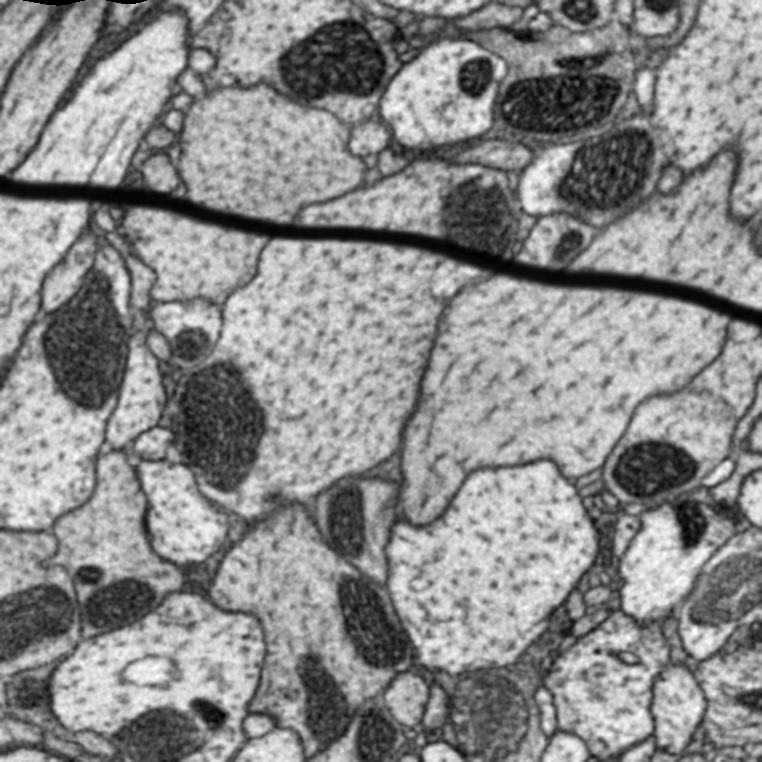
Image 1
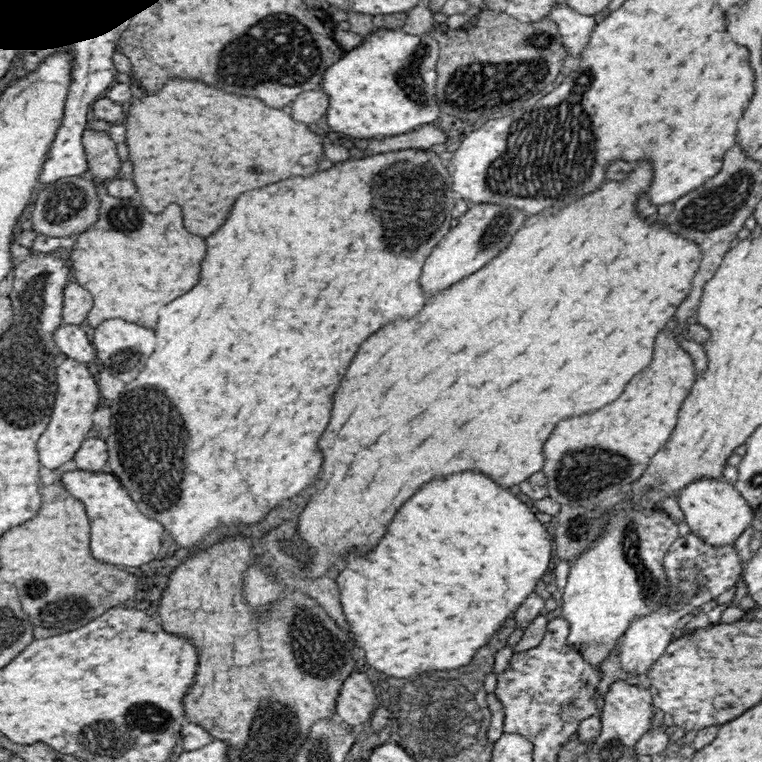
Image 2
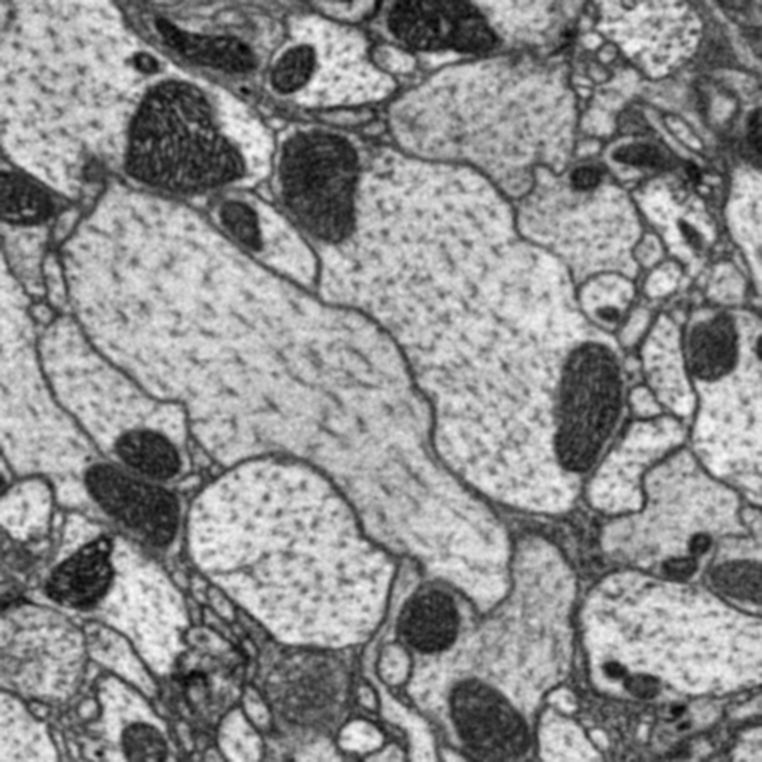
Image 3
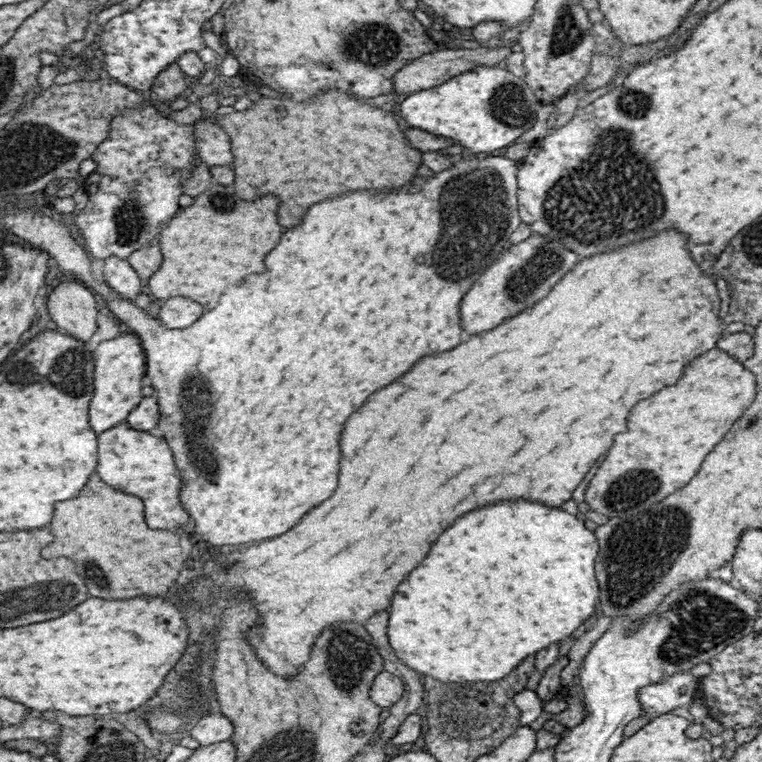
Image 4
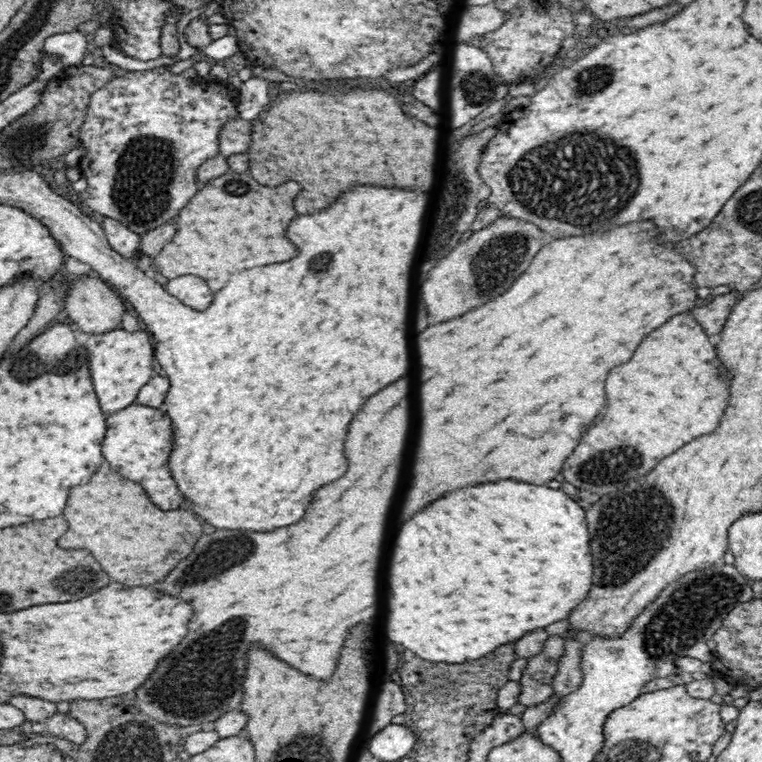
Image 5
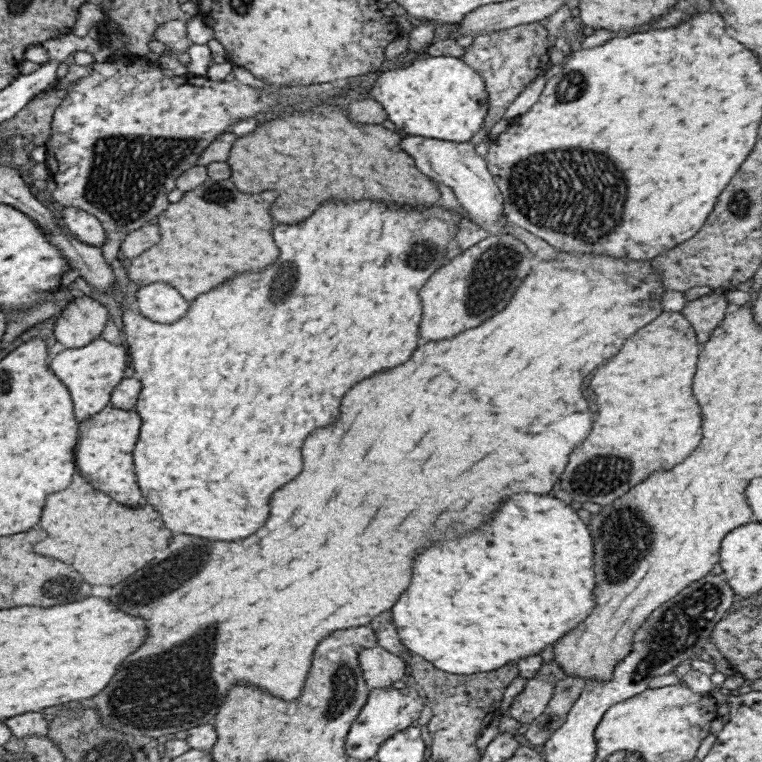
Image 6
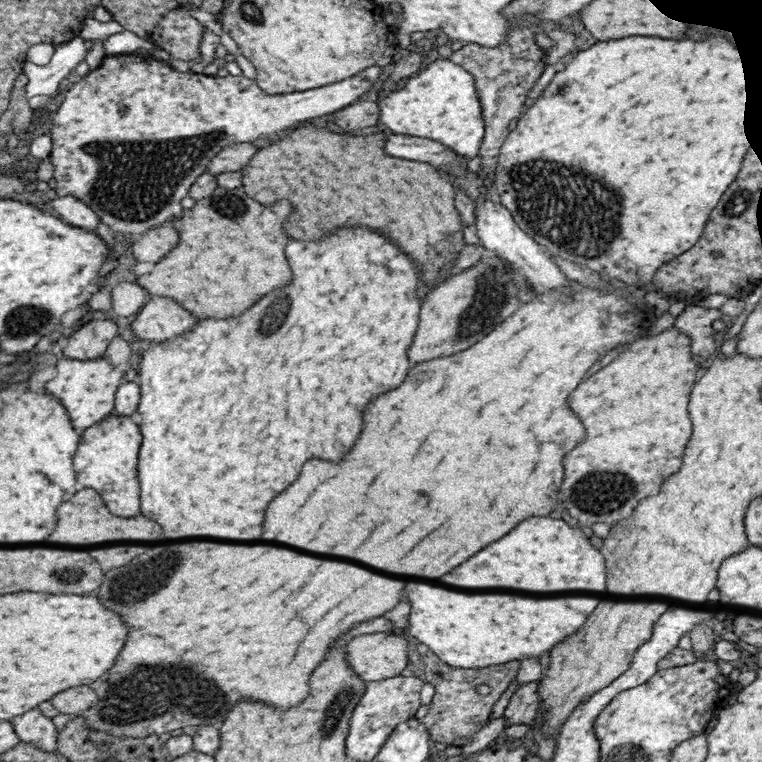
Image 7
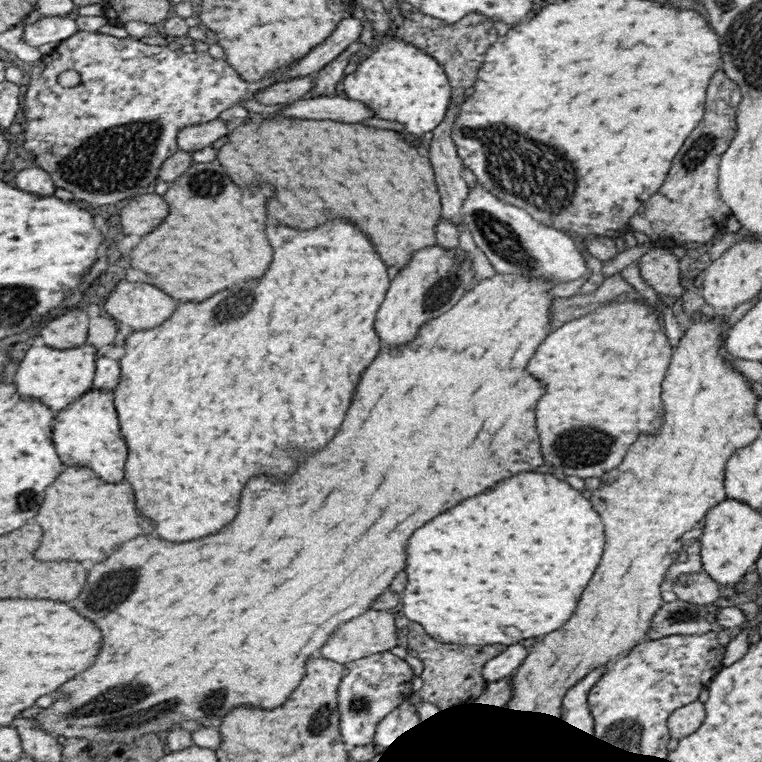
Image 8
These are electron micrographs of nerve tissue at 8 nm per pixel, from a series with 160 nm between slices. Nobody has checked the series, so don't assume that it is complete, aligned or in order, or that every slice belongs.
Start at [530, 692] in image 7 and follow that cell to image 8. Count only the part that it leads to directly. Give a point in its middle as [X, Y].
[497, 694]

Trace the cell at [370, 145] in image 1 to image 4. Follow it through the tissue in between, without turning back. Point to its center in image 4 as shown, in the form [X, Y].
[436, 68]

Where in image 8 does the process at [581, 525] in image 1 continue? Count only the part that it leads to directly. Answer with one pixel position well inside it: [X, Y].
[517, 557]

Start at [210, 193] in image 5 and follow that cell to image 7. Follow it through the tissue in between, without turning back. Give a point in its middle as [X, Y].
[230, 252]

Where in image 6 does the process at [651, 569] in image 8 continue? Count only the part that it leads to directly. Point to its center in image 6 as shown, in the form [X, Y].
[666, 533]

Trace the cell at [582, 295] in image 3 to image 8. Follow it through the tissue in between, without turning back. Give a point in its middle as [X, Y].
[135, 307]

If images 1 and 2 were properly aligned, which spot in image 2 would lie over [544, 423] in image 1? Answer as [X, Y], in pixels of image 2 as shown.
[478, 429]

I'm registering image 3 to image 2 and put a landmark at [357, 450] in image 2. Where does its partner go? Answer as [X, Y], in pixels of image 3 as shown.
[380, 414]

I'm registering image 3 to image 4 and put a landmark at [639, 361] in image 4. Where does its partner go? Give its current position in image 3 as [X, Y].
[147, 330]

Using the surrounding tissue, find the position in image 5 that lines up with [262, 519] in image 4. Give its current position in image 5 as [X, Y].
[275, 498]

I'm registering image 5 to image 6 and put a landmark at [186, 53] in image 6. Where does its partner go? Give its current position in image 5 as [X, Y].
[218, 50]

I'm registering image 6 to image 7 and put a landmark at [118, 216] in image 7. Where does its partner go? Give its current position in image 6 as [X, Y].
[118, 211]

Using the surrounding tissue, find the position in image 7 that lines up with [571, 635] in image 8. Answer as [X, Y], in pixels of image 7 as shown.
[583, 662]

